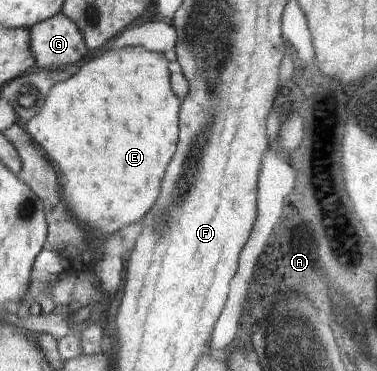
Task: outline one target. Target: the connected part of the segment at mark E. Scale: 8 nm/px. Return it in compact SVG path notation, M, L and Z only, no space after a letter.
M124 46L115 50L111 48L102 55L90 59L80 67L80 70L71 75L63 82L56 82L48 92L46 101L42 109L24 126L28 133L45 149L48 157L56 161L61 171L65 173L65 196L69 199L69 208L77 213L77 220L88 226L97 237L113 236L119 234L119 231L125 225L137 222L140 218L146 216L151 211L151 207L156 203L160 195L160 183L164 172L175 154L177 141L179 140L179 107L181 102L172 87L170 87L170 73L168 73L168 57L162 51L152 52L140 46Z

